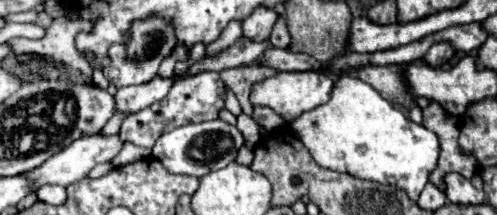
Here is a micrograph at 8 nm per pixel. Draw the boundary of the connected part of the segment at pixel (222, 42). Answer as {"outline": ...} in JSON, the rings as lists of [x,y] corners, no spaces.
{"outline":[[[234,19],[234,21],[228,23],[228,27],[224,29],[224,33],[216,41],[212,41],[208,45],[206,53],[220,53],[220,49],[228,49],[228,45],[232,45],[240,37],[242,37],[242,21]]]}

